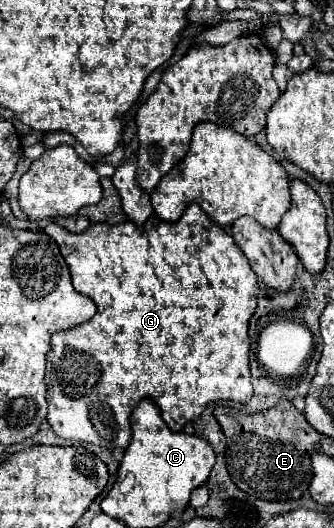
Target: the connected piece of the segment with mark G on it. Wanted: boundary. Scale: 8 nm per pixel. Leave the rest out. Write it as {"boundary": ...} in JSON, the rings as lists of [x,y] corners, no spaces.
{"boundary":[[[191,203],[185,209],[185,213],[179,217],[179,221],[175,221],[175,223],[159,221],[155,217],[147,219],[147,223],[141,229],[137,229],[135,223],[131,223],[131,221],[125,221],[125,223],[113,225],[113,227],[105,227],[103,223],[93,223],[91,229],[83,231],[81,235],[71,235],[69,231],[63,231],[63,227],[59,227],[57,223],[49,223],[43,231],[57,241],[61,255],[69,265],[75,291],[91,297],[97,303],[97,315],[93,319],[89,319],[87,323],[83,323],[79,327],[59,331],[51,337],[53,341],[51,341],[51,349],[47,353],[47,373],[45,373],[47,405],[49,405],[47,421],[59,437],[79,441],[79,443],[93,443],[93,445],[99,445],[105,449],[125,449],[131,441],[129,417],[141,399],[153,399],[157,403],[157,407],[161,409],[163,421],[169,425],[169,429],[181,431],[185,423],[197,419],[203,413],[203,409],[209,401],[231,399],[231,401],[247,403],[253,397],[253,385],[251,385],[251,373],[249,373],[247,325],[249,325],[249,317],[253,315],[253,311],[257,307],[257,291],[259,291],[257,277],[251,271],[243,251],[239,251],[239,245],[235,243],[235,239],[231,239],[231,235],[227,235],[227,231],[223,227],[213,225],[197,203]]]}

